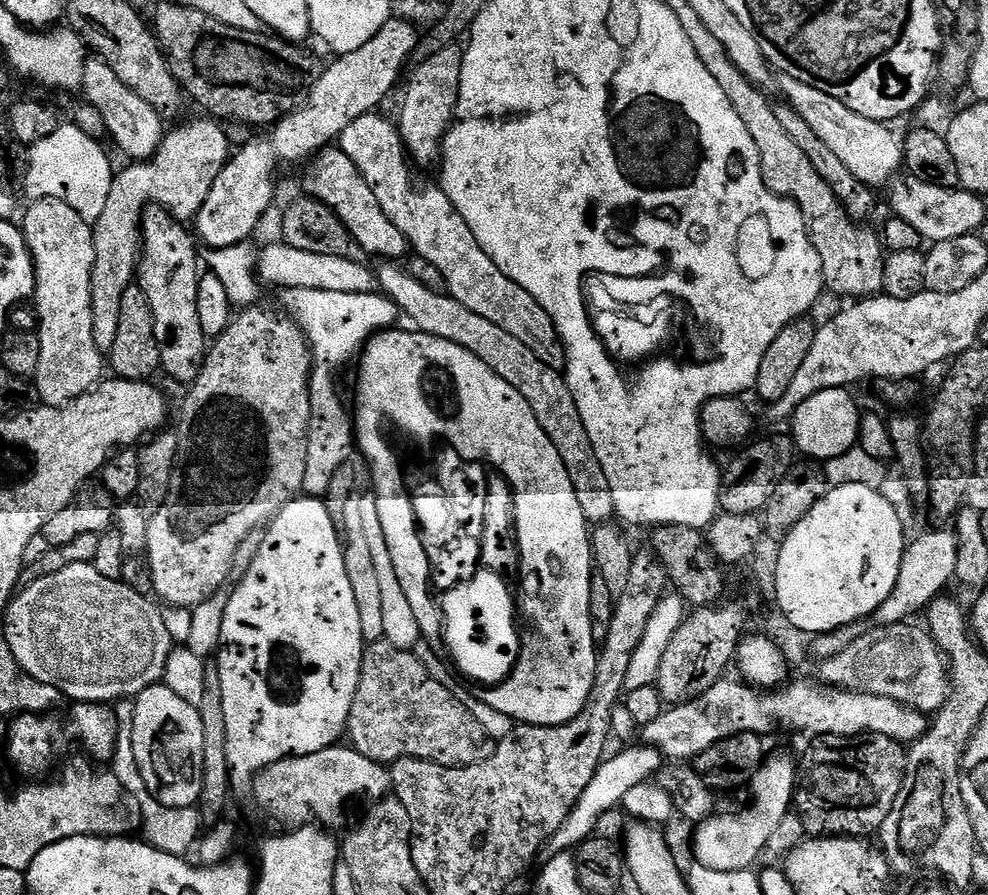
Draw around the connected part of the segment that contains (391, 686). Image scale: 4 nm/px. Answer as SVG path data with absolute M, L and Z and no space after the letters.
M385 639L373 640L365 647L358 690L350 706L346 740L355 752L366 754L366 758L385 766L391 766L395 760L413 756L447 768L461 768L482 762L494 751L494 741L486 734L482 722L478 722L478 718L474 718L474 714L470 714L470 710L458 702L452 691L424 669L415 651L390 646Z

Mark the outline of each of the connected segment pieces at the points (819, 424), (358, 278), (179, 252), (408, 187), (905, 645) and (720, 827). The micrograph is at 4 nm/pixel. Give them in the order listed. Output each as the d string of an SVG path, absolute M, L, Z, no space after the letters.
M831 388L806 398L790 417L790 435L797 453L812 462L827 462L857 447L862 431L862 411L848 388Z
M277 242L257 253L254 268L263 283L278 286L280 290L323 290L342 294L375 291L377 283L373 269L352 259L350 256L307 253L306 250L297 250L289 244Z
M147 207L139 227L142 243L138 265L138 287L146 294L146 302L150 302L150 314L154 314L154 334L158 342L160 366L167 379L177 380L188 386L198 378L206 355L206 337L202 325L198 322L198 282L202 275L202 268L196 265L198 244L193 233L191 231L188 233L184 229L187 227L163 207Z
M380 115L354 118L354 122L342 130L338 146L346 158L358 166L358 174L366 178L366 186L370 186L374 198L378 198L378 206L382 206L386 218L390 218L390 222L402 230L408 239L409 249L415 255L426 258L426 262L430 262L438 269L438 274L442 274L447 295L462 302L466 310L474 310L474 314L486 318L486 322L502 326L506 334L511 334L522 342L522 346L534 350L534 354L538 354L546 366L563 369L564 347L550 314L546 314L546 310L542 310L542 306L538 306L538 302L534 302L534 298L530 298L530 294L526 294L518 282L506 278L506 274L502 274L502 270L490 262L486 250L478 246L478 238L470 234L466 218L454 210L443 188L435 183L416 184L412 177L413 165L399 128L392 120L390 122Z
M916 622L902 624L885 624L872 626L872 629L861 631L860 636L846 650L834 654L828 660L819 661L819 679L823 683L843 688L846 692L878 694L882 698L894 698L899 704L909 704L925 714L935 714L944 705L950 691L950 669L944 659L944 653L932 640L931 634Z
M769 755L750 781L752 805L741 812L713 814L695 825L696 837L692 848L696 851L695 863L716 871L742 871L751 869L760 855L765 855L770 834L782 818L790 815L798 787L798 768L788 756Z

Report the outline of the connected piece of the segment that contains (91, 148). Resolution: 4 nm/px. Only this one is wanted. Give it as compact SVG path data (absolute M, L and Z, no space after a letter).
M64 122L50 138L42 138L42 142L31 145L27 157L28 169L24 171L22 192L28 195L29 201L58 198L58 202L66 202L66 206L78 210L91 225L101 217L109 197L114 167L95 137L78 130L74 123Z

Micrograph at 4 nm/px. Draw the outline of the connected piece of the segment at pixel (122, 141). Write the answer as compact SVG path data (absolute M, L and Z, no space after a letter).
M99 58L89 59L88 65L84 67L84 82L82 85L83 99L102 114L104 131L133 161L148 161L158 150L166 133L165 121L157 114L150 105L142 102L134 90L130 90L110 70L105 60Z

